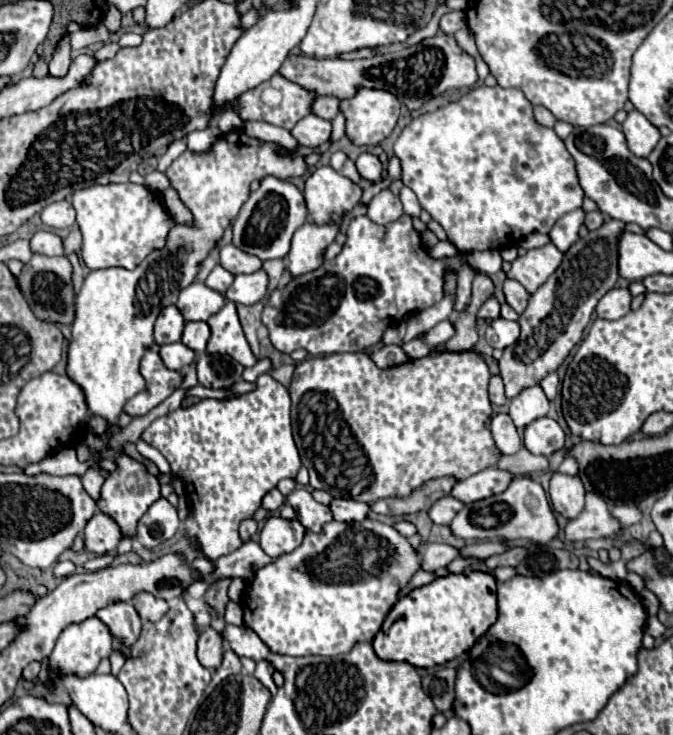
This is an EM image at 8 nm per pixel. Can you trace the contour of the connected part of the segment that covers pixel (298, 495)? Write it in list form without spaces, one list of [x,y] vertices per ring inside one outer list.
[[[296,489],[292,491],[286,501],[294,507],[296,519],[308,529],[308,531],[322,531],[322,525],[332,521],[332,513],[326,505],[314,501],[308,489]]]

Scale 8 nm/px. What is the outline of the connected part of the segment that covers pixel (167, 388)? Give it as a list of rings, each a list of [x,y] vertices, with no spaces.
[[[156,349],[146,351],[142,365],[140,365],[140,373],[146,379],[146,389],[134,395],[126,403],[126,409],[124,409],[132,417],[148,413],[154,405],[164,401],[182,381],[182,375],[178,371],[172,371],[162,363]]]

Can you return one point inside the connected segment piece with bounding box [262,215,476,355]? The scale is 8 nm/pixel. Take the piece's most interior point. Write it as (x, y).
(384, 272)

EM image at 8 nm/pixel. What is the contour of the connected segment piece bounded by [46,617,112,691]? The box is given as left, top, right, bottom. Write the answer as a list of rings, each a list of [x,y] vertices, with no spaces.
[[[92,617],[86,619],[84,623],[76,623],[66,627],[60,637],[58,643],[52,651],[52,657],[48,659],[48,679],[46,679],[46,689],[54,691],[58,675],[76,675],[76,677],[88,677],[96,671],[98,663],[102,657],[110,657],[112,653],[112,635],[108,631],[108,627],[104,627],[104,623],[100,623],[100,619]]]

